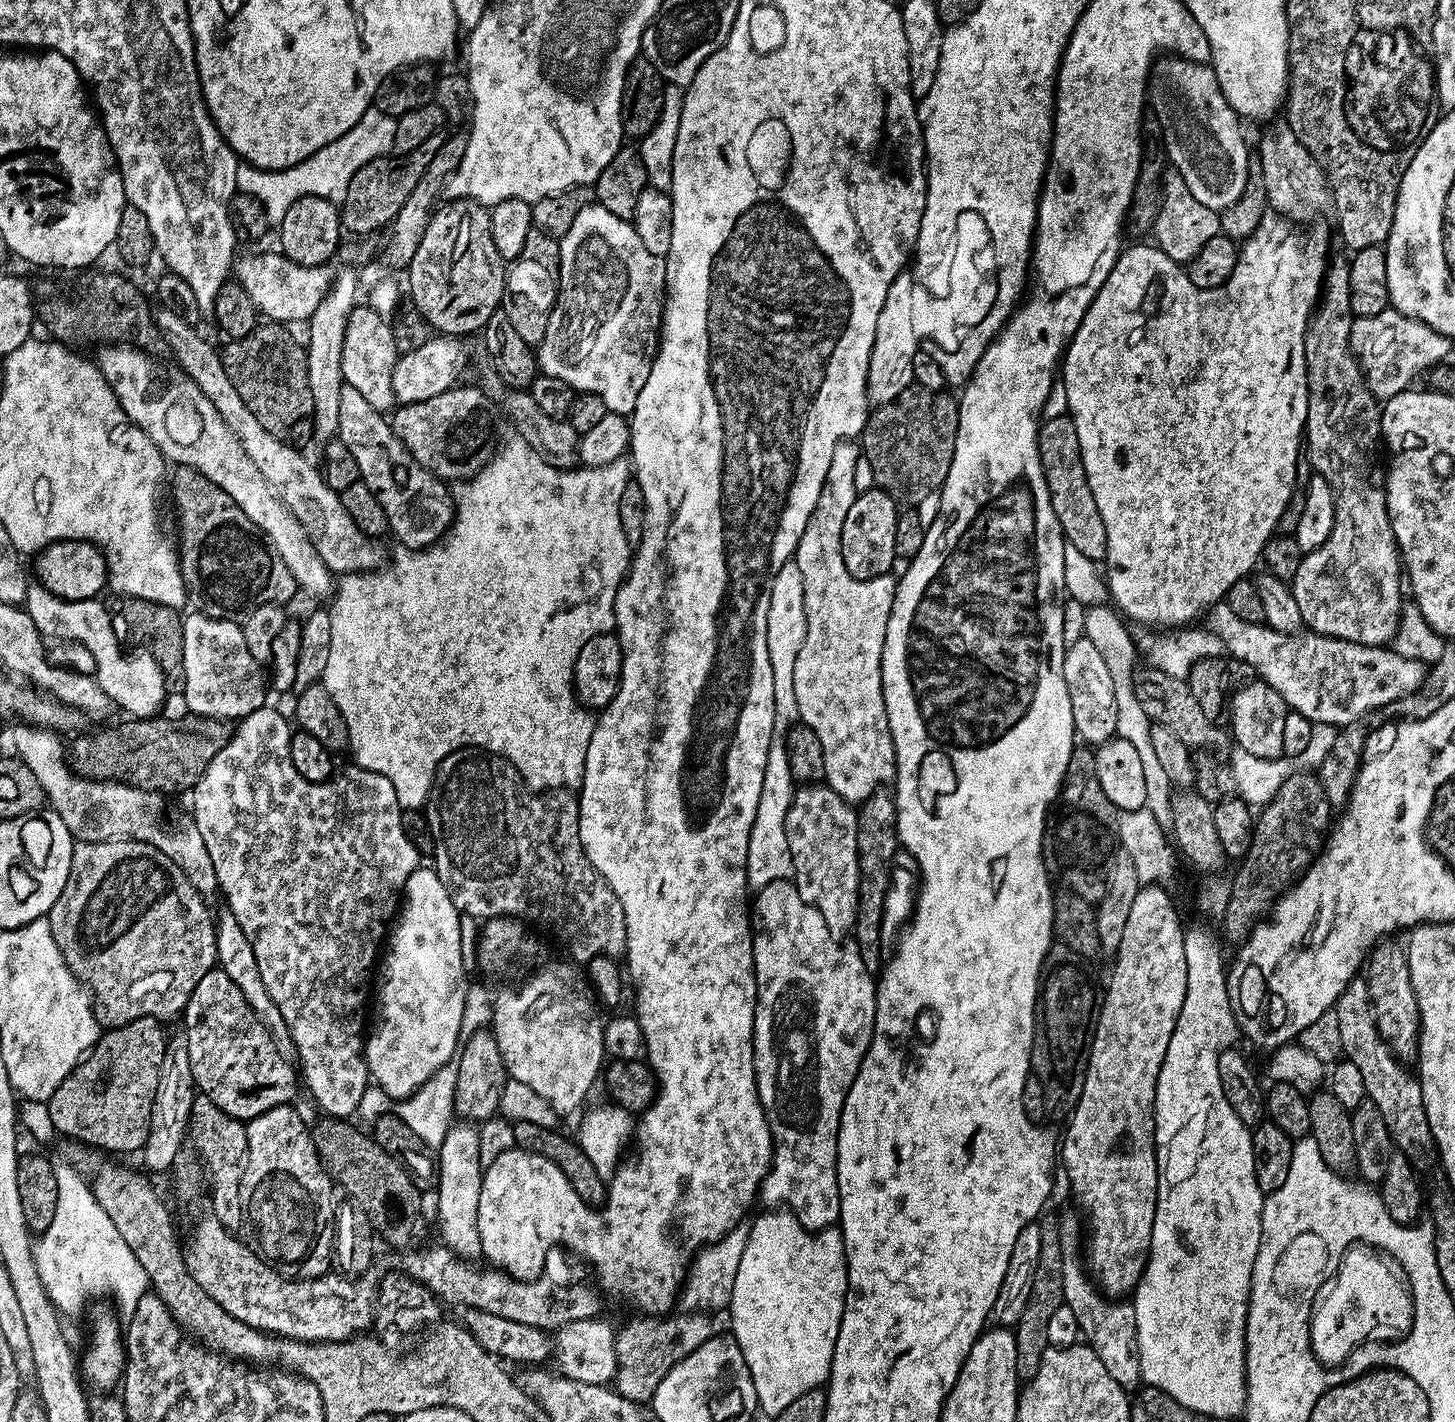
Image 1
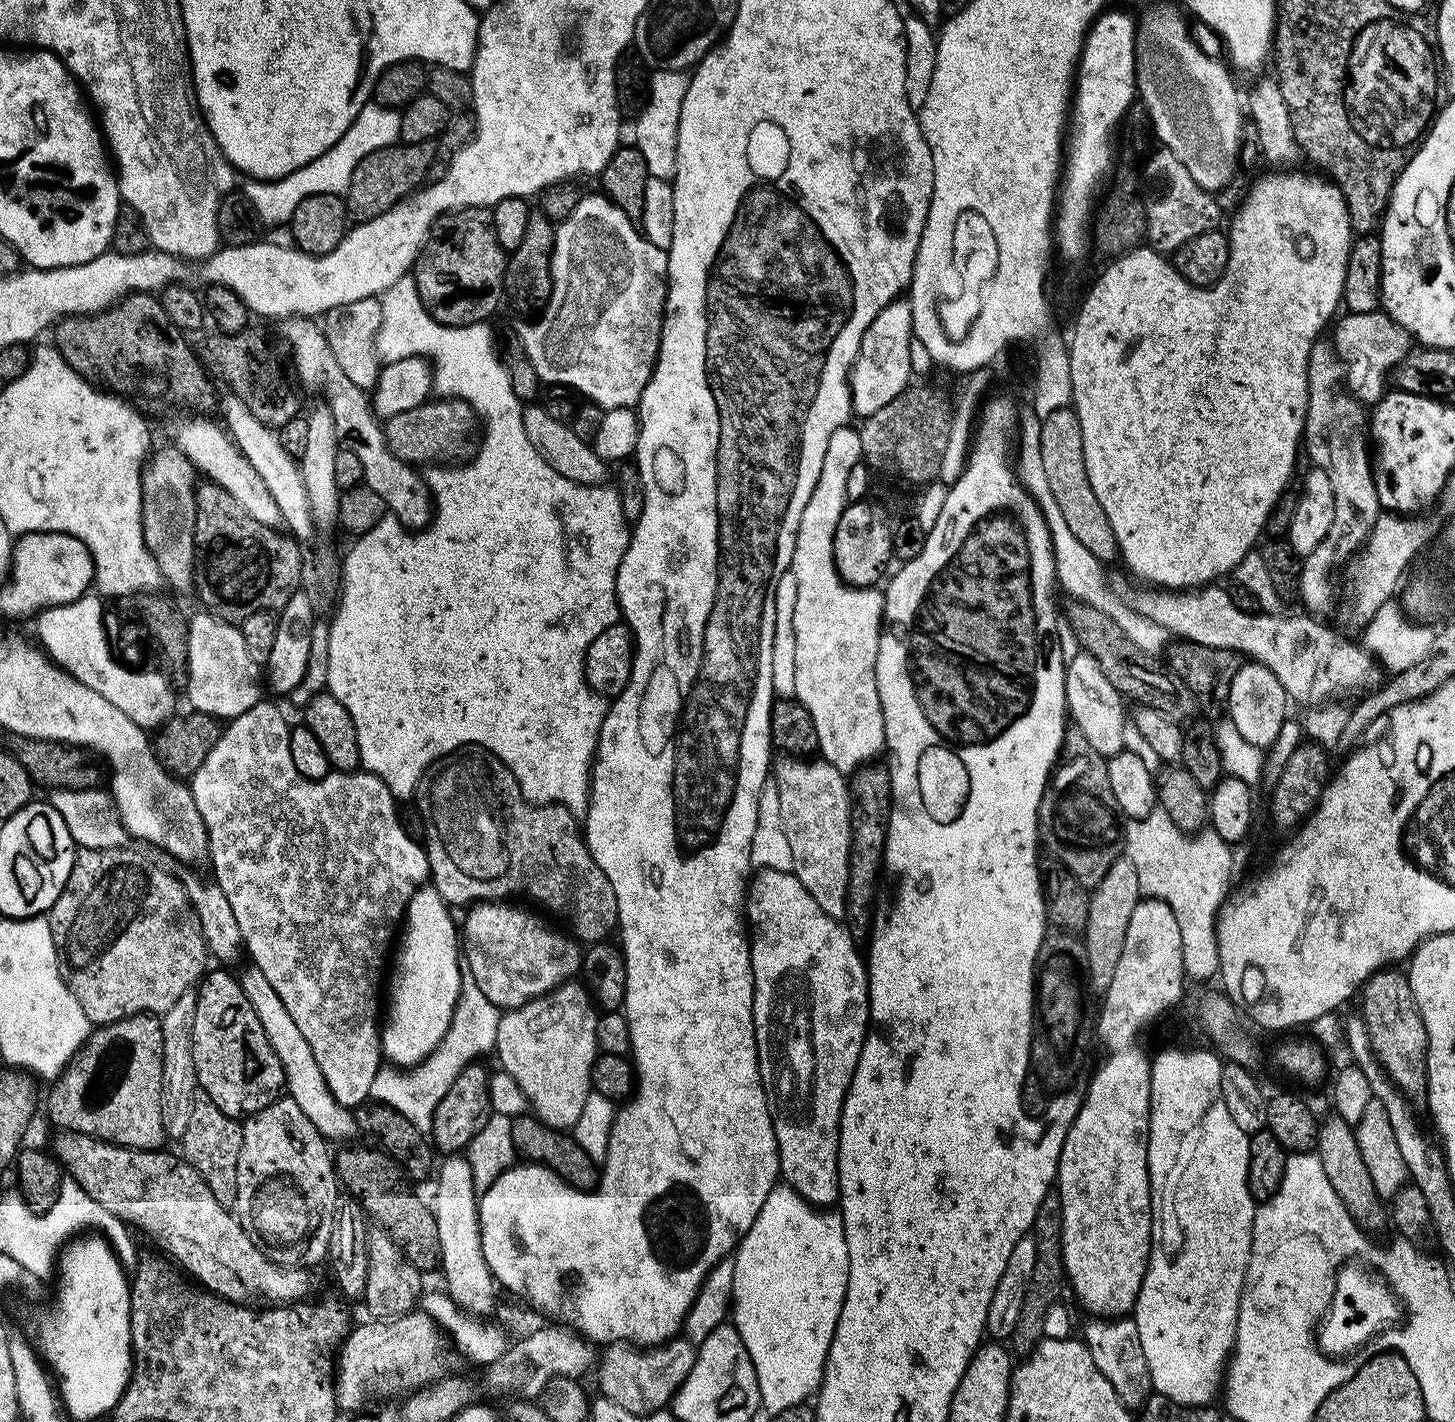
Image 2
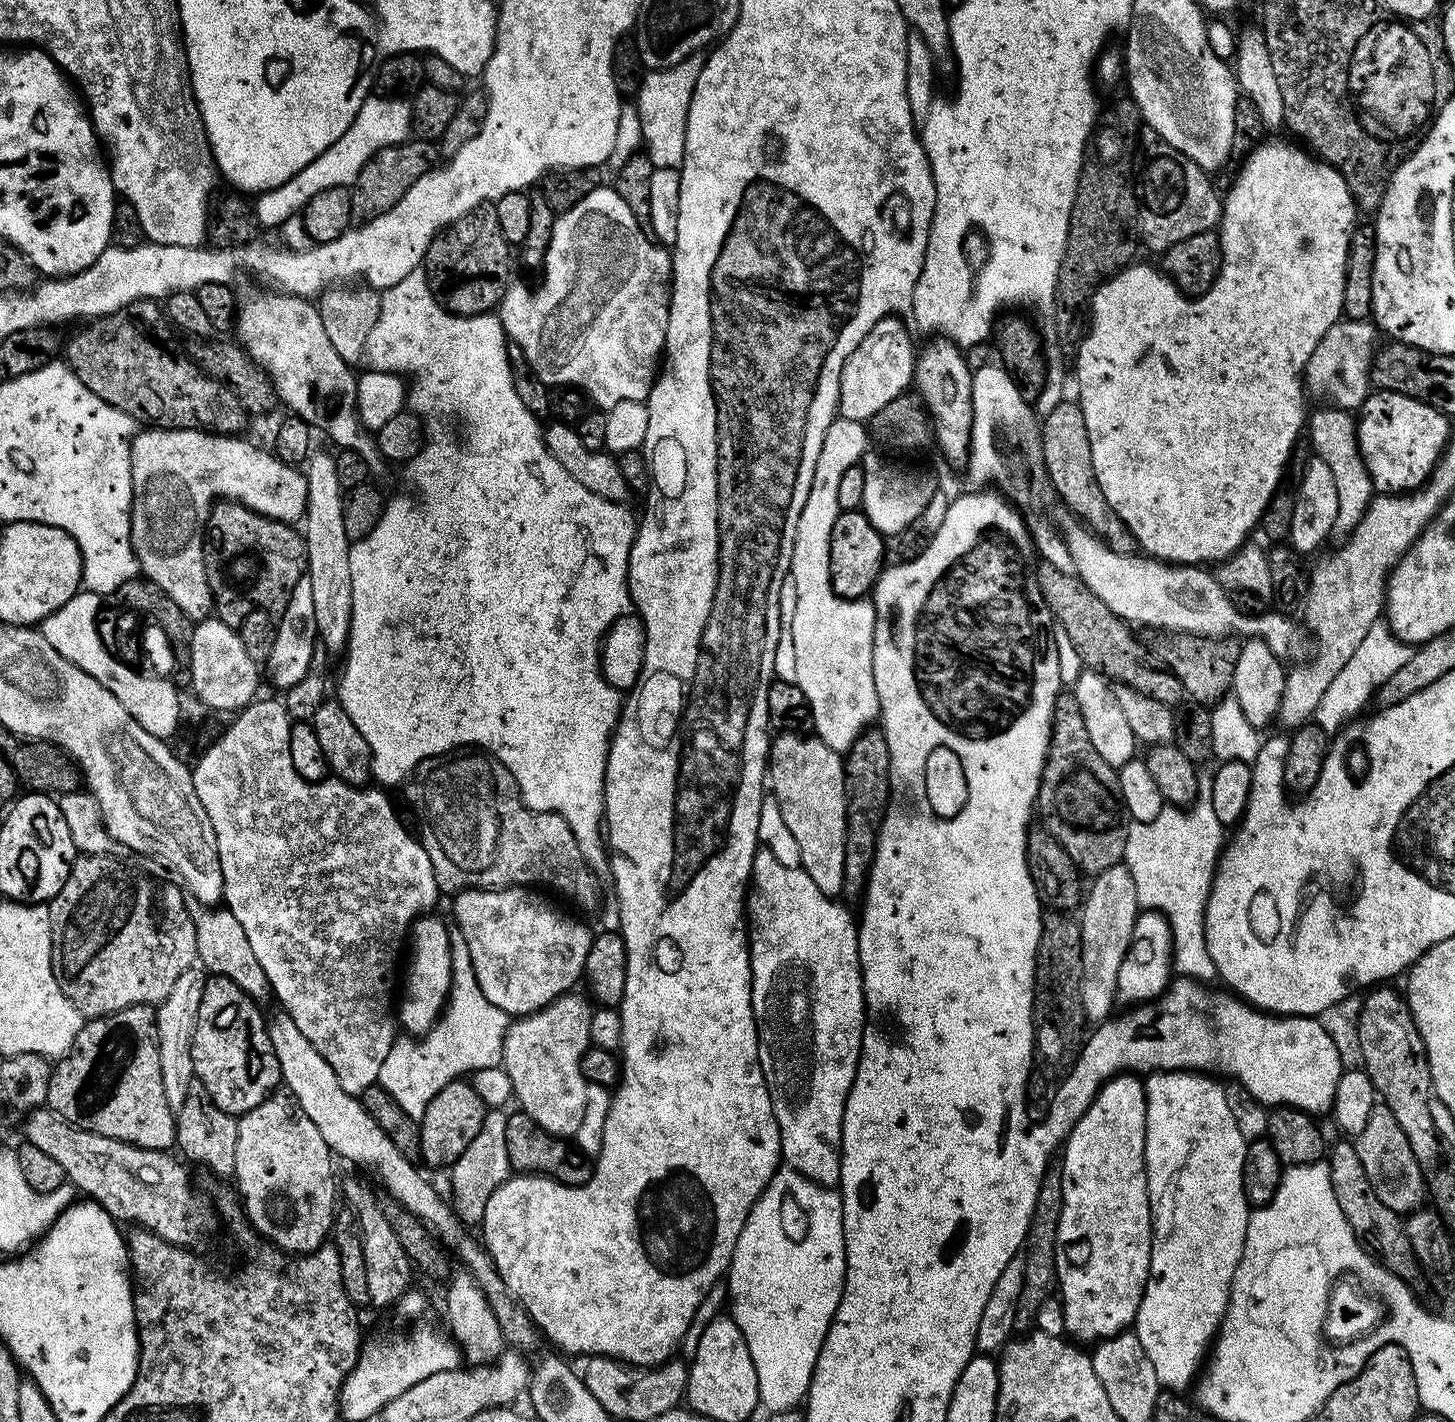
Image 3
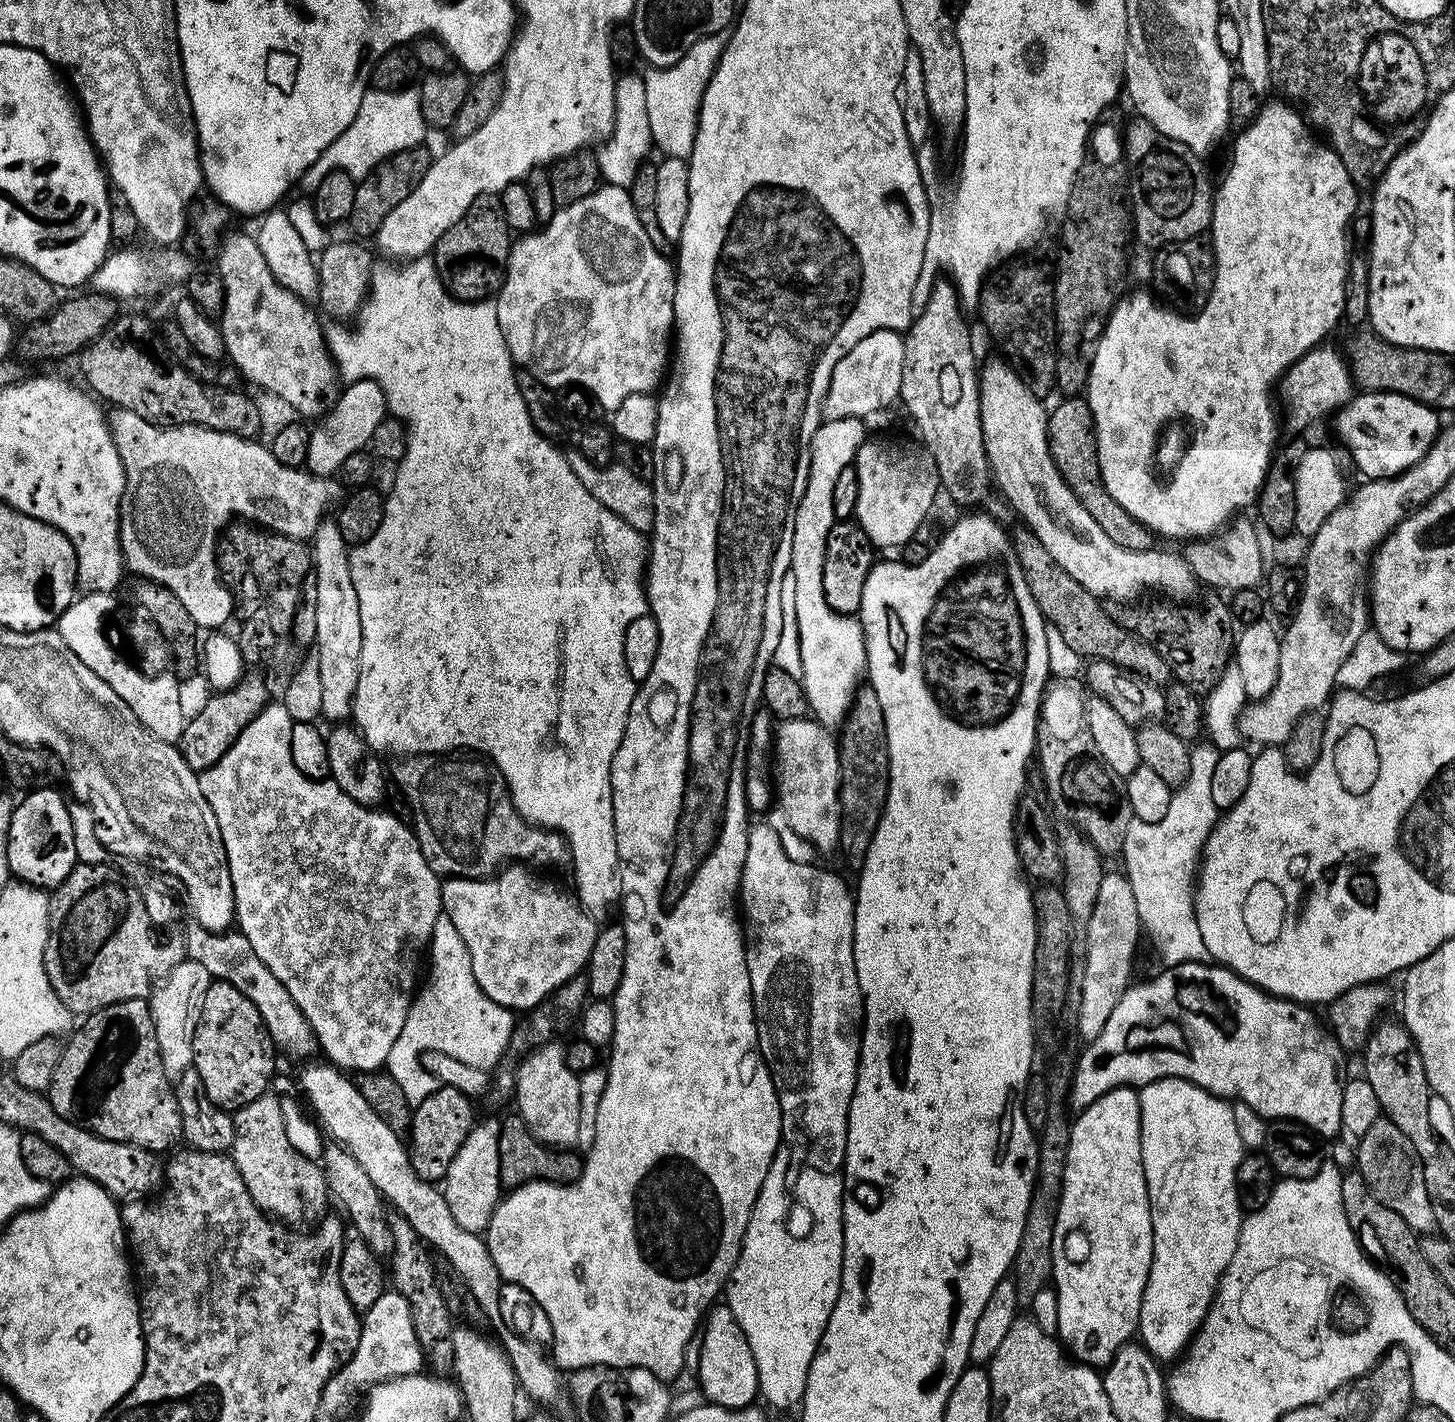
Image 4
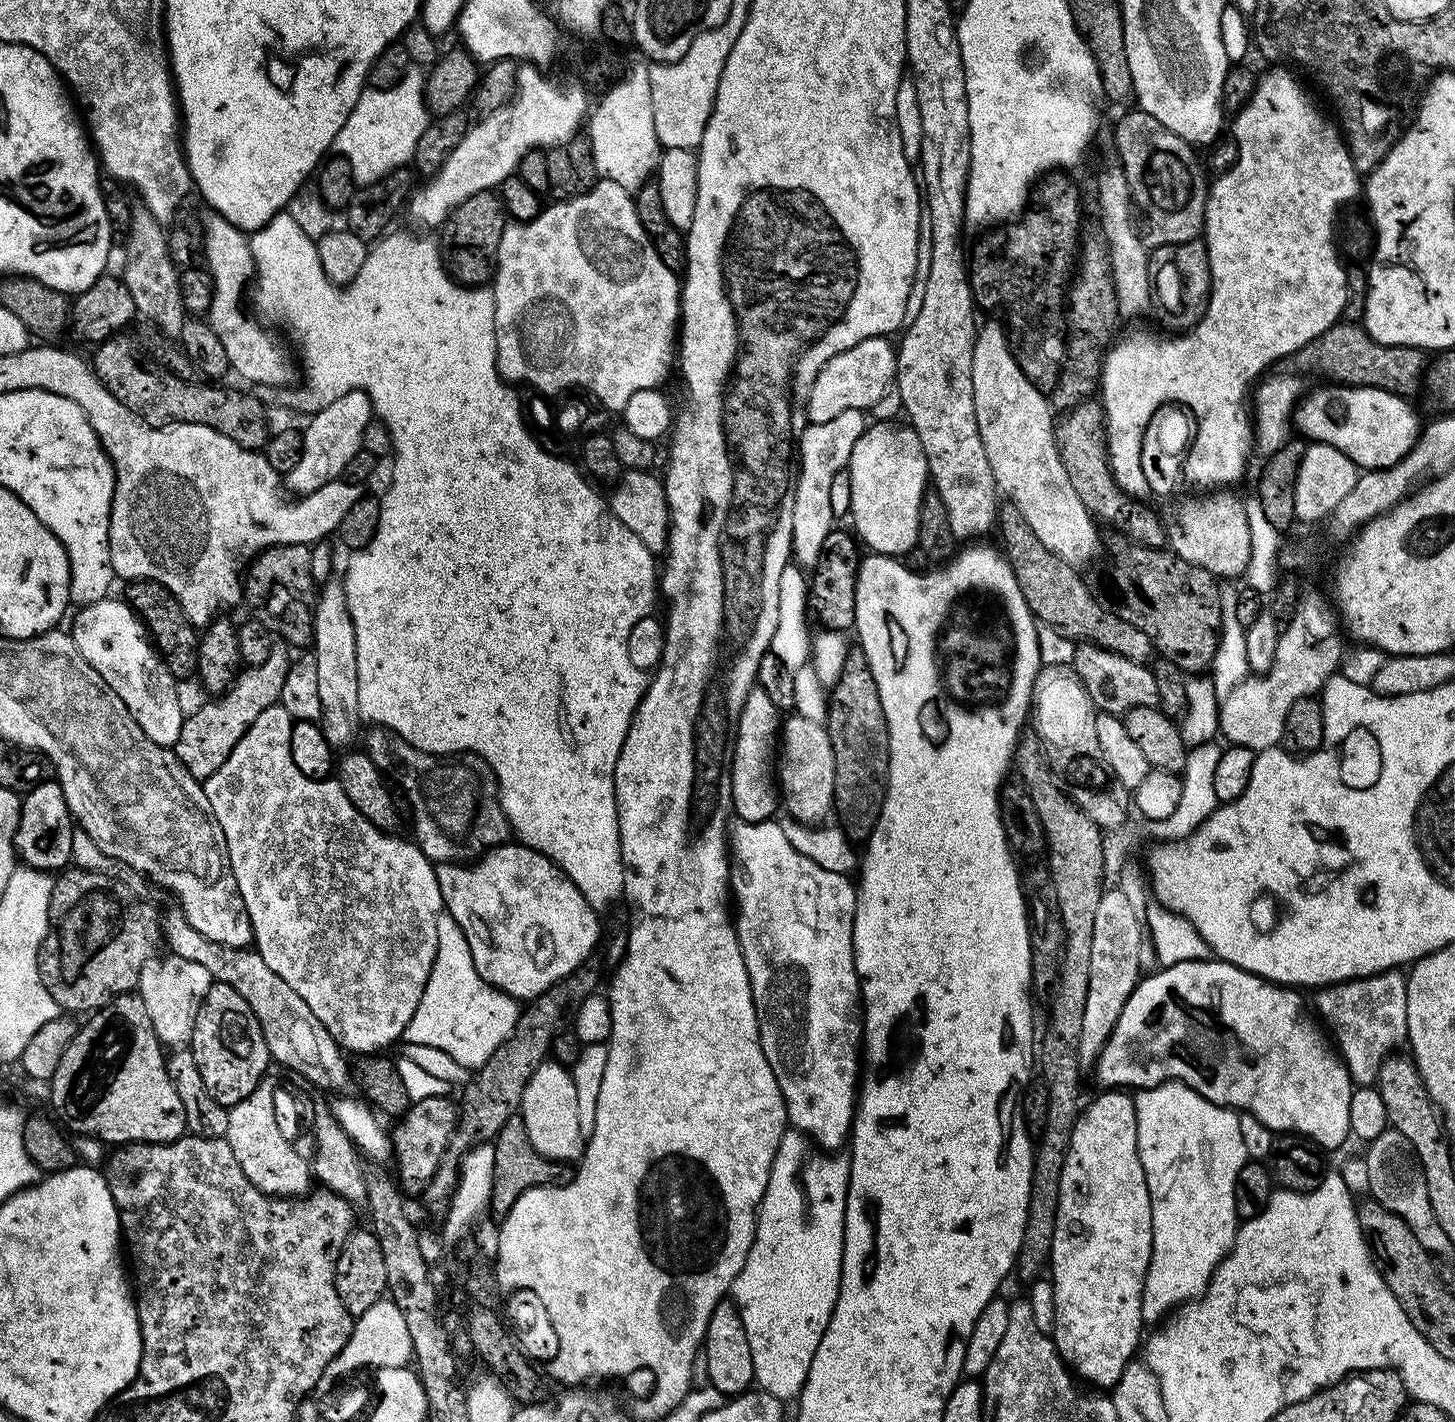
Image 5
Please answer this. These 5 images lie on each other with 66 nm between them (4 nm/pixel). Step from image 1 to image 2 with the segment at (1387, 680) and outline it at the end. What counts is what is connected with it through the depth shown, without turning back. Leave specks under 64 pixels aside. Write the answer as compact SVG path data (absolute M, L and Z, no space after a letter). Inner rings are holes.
M1205 586L1195 590L1180 590L1175 594L1147 596L1140 592L1134 601L1138 614L1161 623L1175 637L1202 646L1234 650L1249 661L1269 668L1282 682L1289 701L1305 706L1323 705L1341 688L1344 692L1372 690L1381 683L1382 668L1376 657L1359 643L1343 640L1332 628L1327 628L1315 615L1265 616L1243 612L1234 606L1232 593L1224 586Z

